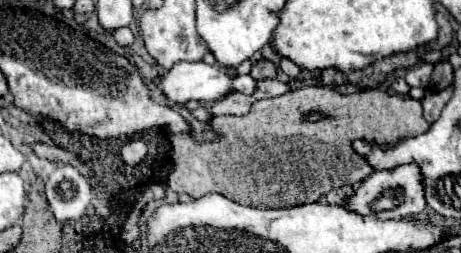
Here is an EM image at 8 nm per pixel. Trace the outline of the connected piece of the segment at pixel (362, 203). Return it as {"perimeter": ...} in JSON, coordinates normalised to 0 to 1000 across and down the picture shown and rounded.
{"perimeter":[[[894,640],[859,656],[850,672],[816,672],[794,711],[785,711],[785,735],[772,751],[772,767],[755,783],[742,814],[785,854],[820,846],[820,862],[829,870],[868,870],[881,854],[902,854],[924,822],[920,704],[911,704],[911,664],[902,656],[902,640]]]}

